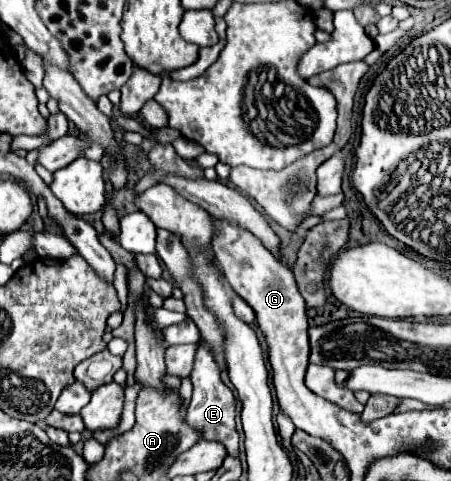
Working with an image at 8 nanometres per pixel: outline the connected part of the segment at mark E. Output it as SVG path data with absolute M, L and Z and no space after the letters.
M204 341L198 343L190 381L194 385L194 393L192 393L186 421L202 433L202 439L220 441L226 447L228 455L238 455L238 431L236 431L236 423L234 423L236 399L234 399L234 393L222 383L220 369L218 369L218 365L216 365L216 361L214 361L214 357Z

